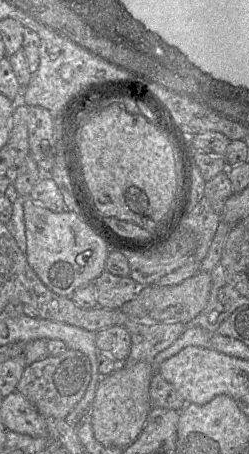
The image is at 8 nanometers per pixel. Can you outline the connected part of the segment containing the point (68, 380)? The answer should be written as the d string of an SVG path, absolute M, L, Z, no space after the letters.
M68 348L57 356L48 356L25 367L16 391L28 399L43 418L65 419L82 399L90 381L88 357Z

